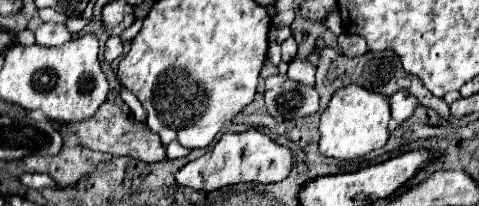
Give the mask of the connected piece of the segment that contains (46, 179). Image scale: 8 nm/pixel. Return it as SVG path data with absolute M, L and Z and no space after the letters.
M23 174L19 178L19 182L25 186L25 188L33 188L33 190L43 190L43 188L53 188L57 186L55 180L51 180L51 176L47 174Z

